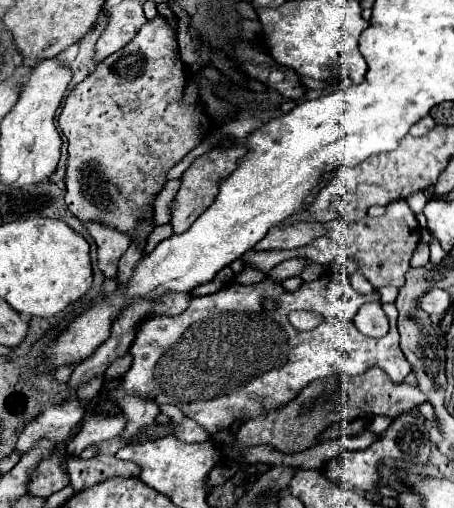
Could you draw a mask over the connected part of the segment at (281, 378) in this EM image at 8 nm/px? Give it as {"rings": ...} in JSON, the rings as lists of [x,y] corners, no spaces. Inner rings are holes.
{"rings":[[[323,273],[319,279],[303,283],[297,291],[289,293],[279,283],[265,279],[255,285],[239,285],[233,283],[223,287],[217,293],[205,297],[191,297],[189,307],[177,317],[151,317],[145,321],[131,345],[131,369],[125,373],[123,381],[109,391],[113,401],[119,401],[125,395],[137,395],[141,399],[149,399],[161,405],[177,405],[185,417],[193,419],[199,427],[203,427],[209,435],[229,429],[235,421],[243,423],[247,419],[255,419],[259,415],[267,415],[287,401],[291,401],[305,385],[315,379],[329,375],[361,375],[369,367],[383,369],[389,379],[399,385],[411,371],[411,365],[405,361],[405,355],[399,349],[399,331],[397,331],[397,309],[395,305],[385,305],[383,311],[389,317],[389,333],[381,339],[367,337],[357,331],[353,319],[361,305],[369,301],[381,301],[379,293],[371,295],[357,293],[349,279],[339,273]],[[265,301],[275,301],[273,309],[265,309]],[[307,309],[323,315],[323,323],[311,331],[295,331],[287,321],[289,311]]]}

